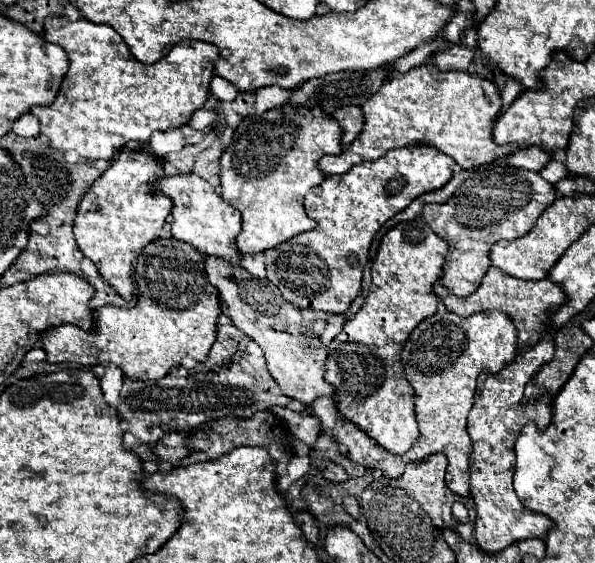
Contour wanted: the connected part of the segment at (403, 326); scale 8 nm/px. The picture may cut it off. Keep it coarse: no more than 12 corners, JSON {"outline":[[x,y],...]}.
{"outline":[[389,229],[365,305],[329,345],[339,413],[391,453],[419,437],[399,373],[449,245]]}

